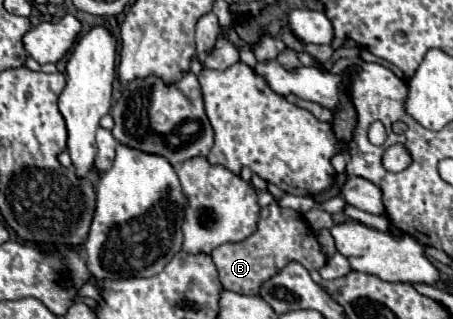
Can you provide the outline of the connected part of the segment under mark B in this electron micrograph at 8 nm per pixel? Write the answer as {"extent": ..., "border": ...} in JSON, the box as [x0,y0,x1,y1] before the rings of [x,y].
{"extent":[211,202,327,296],"border":[[[277,202],[261,210],[259,228],[255,234],[251,234],[251,238],[245,238],[243,242],[237,242],[237,244],[219,246],[213,250],[211,258],[219,270],[221,284],[231,292],[247,294],[247,296],[259,294],[263,282],[275,276],[289,262],[299,262],[307,270],[319,270],[327,262],[313,230],[307,228],[305,218],[295,210],[281,208]]]}

